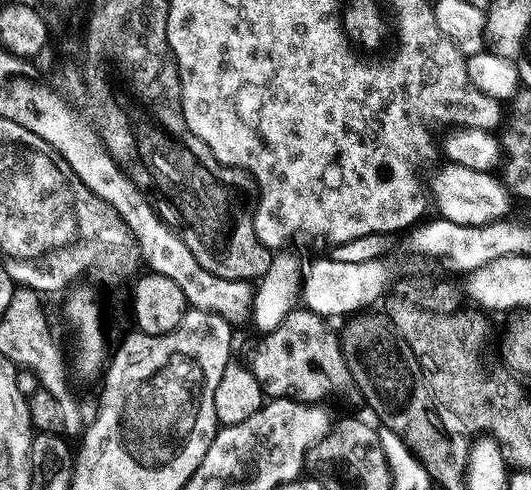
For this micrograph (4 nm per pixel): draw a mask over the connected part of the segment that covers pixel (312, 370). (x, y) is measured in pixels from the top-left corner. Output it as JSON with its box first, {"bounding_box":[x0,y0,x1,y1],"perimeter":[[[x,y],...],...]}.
{"bounding_box":[249,307,356,403],"perimeter":[[[296,307],[285,315],[284,321],[275,330],[259,337],[259,346],[251,353],[249,368],[268,398],[289,397],[292,401],[304,403],[327,403],[330,397],[347,397],[356,392],[355,380],[343,354],[340,334],[336,330],[334,333],[327,325],[330,324],[313,310]]]}

